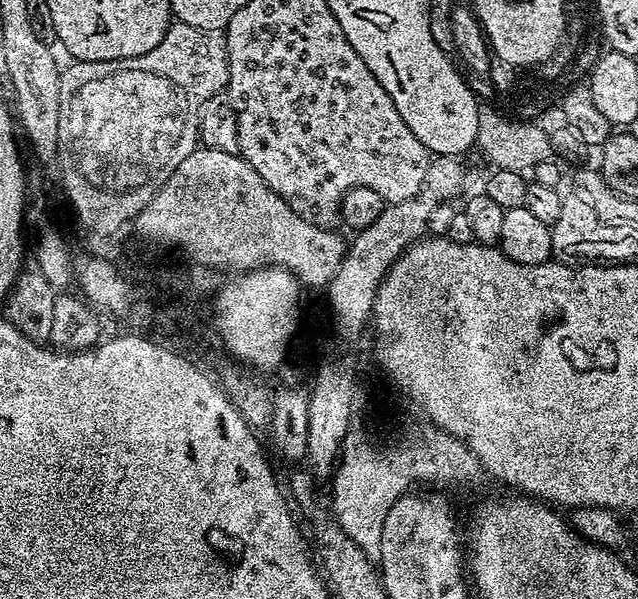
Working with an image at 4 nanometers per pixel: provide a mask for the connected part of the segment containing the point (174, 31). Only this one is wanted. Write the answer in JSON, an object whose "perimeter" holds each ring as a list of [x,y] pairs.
{"perimeter":[[[178,21],[170,23],[163,40],[155,48],[132,58],[132,65],[160,71],[161,75],[168,72],[169,82],[181,86],[183,92],[196,93],[197,98],[205,102],[224,91],[229,84],[229,61],[224,31],[194,28]]]}

